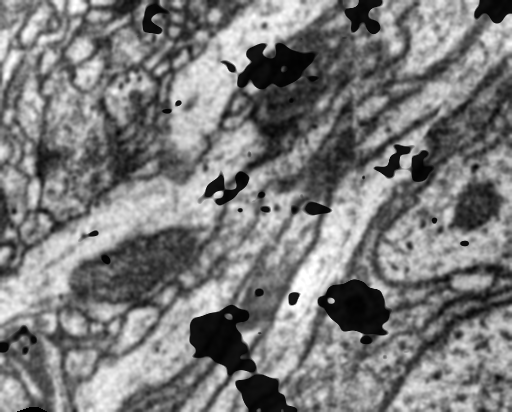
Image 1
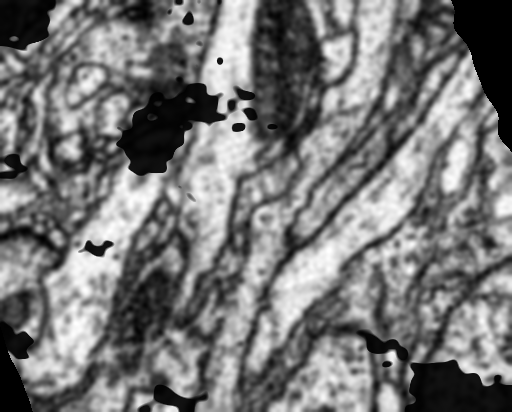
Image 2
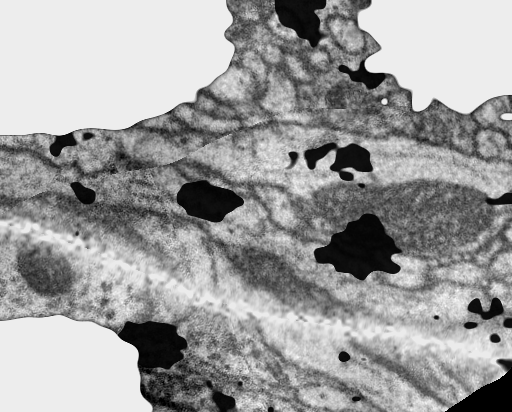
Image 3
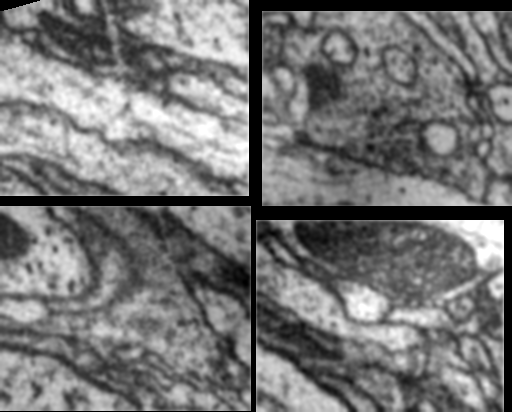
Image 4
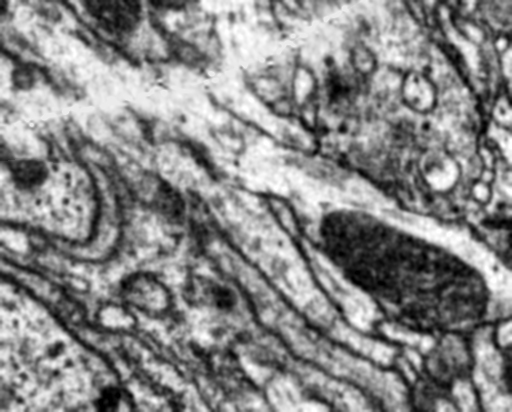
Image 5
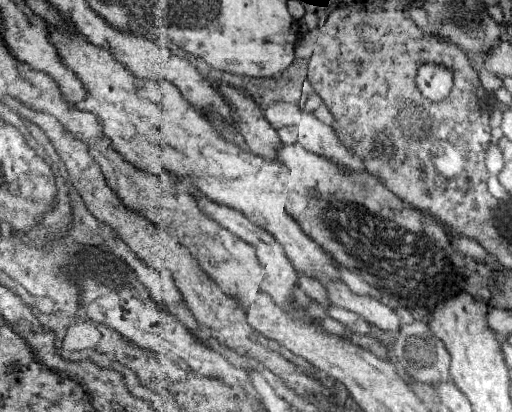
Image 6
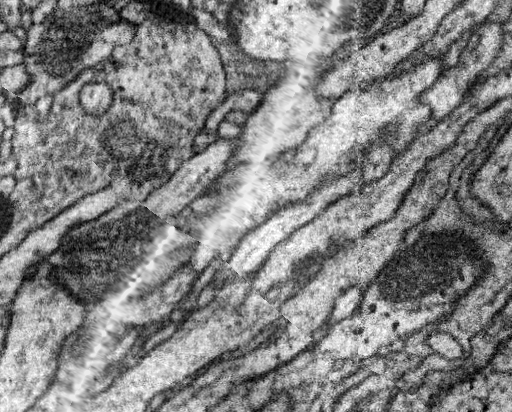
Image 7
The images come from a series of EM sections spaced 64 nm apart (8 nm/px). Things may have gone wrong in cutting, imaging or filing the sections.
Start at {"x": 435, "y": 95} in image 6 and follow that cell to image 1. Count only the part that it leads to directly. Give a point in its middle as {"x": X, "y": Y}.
{"x": 85, "y": 76}

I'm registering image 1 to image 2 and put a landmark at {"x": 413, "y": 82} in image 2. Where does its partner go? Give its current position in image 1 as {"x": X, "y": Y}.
{"x": 197, "y": 383}

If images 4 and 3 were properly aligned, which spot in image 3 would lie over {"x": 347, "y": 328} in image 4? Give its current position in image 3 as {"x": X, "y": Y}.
{"x": 376, "y": 295}

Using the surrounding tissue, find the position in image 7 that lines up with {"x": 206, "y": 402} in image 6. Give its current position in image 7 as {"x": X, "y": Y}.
{"x": 283, "y": 385}

